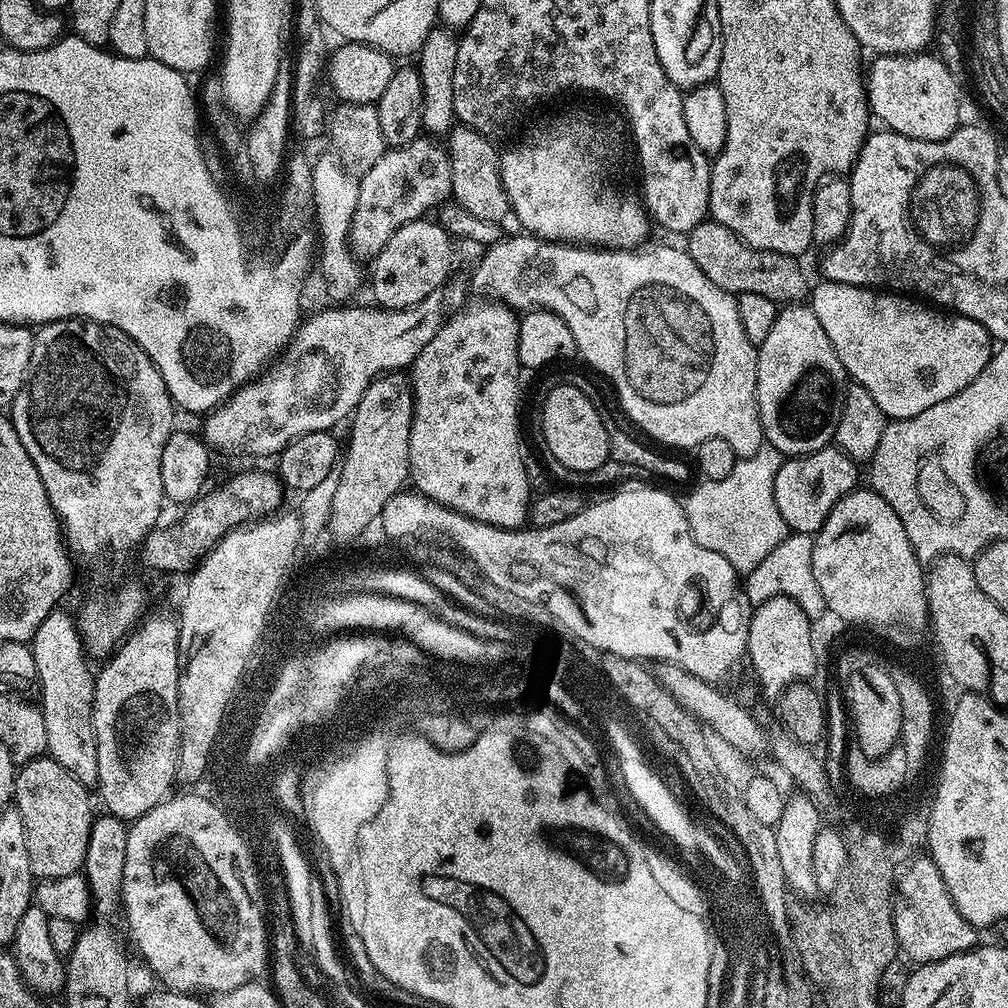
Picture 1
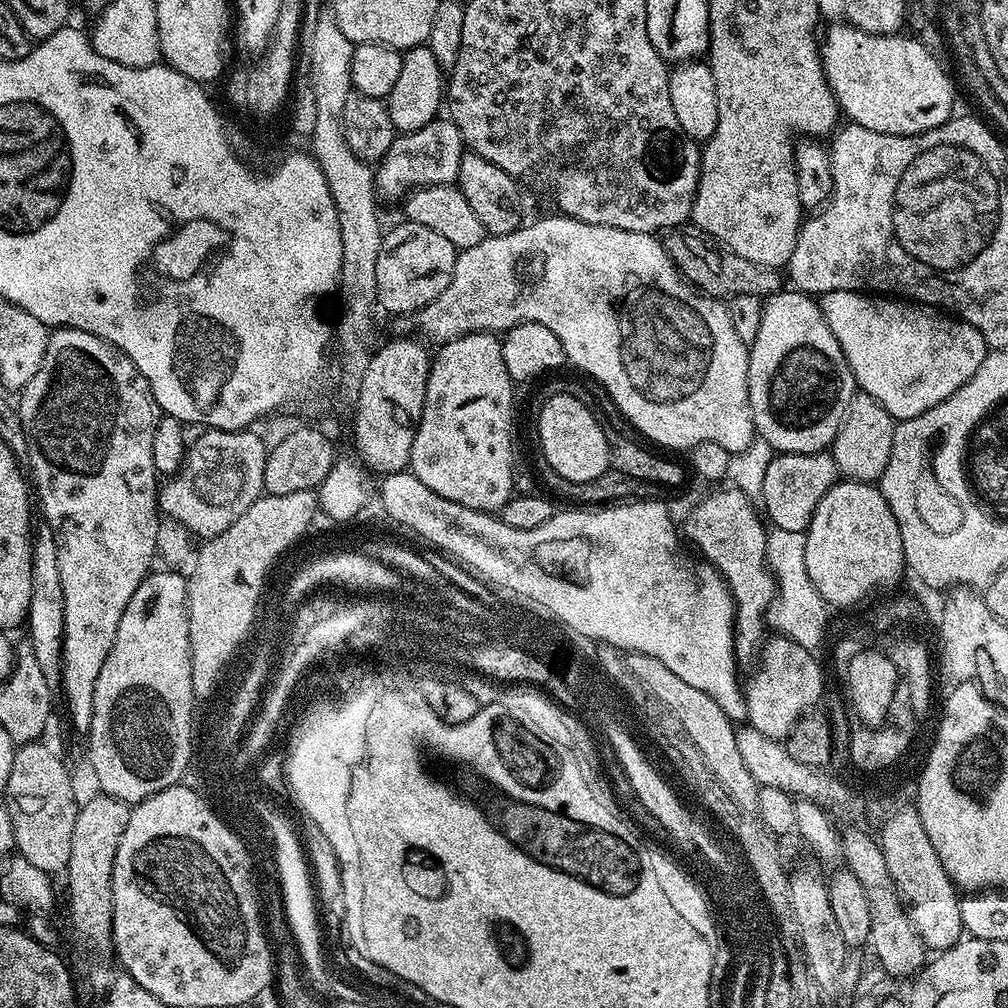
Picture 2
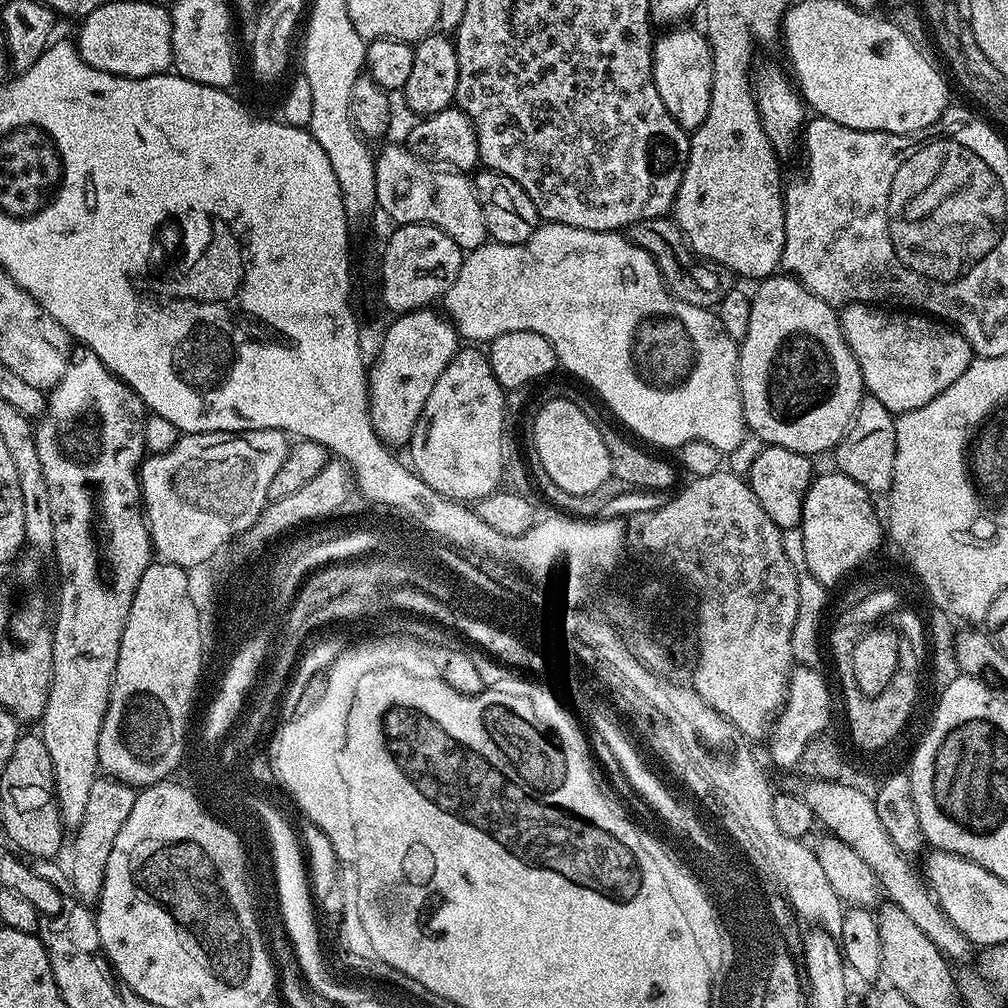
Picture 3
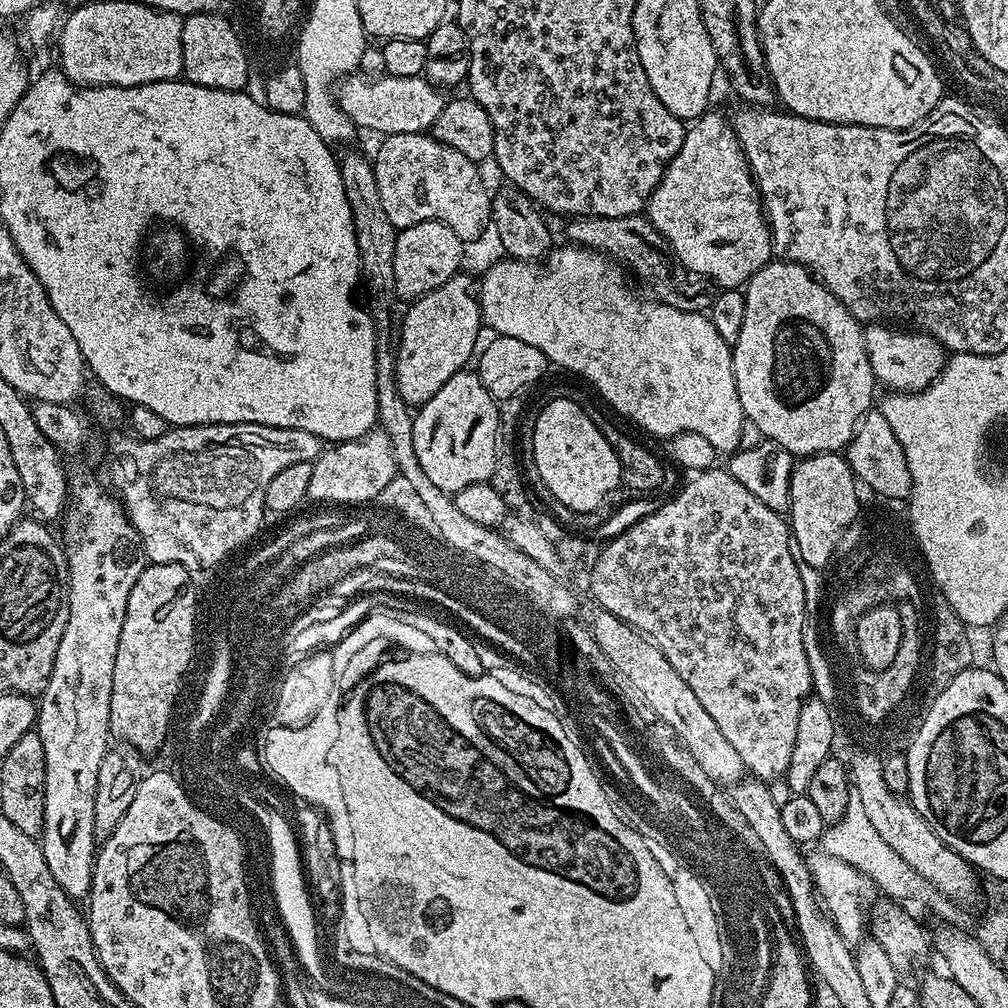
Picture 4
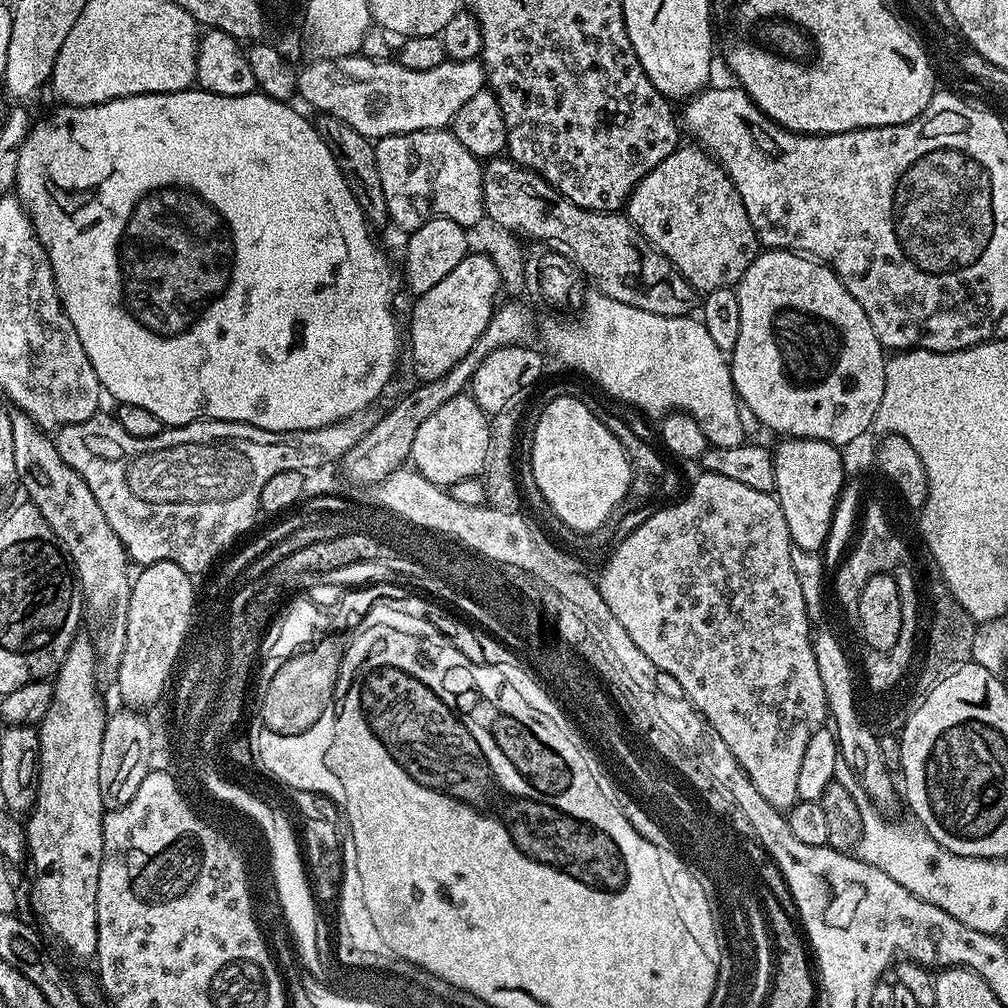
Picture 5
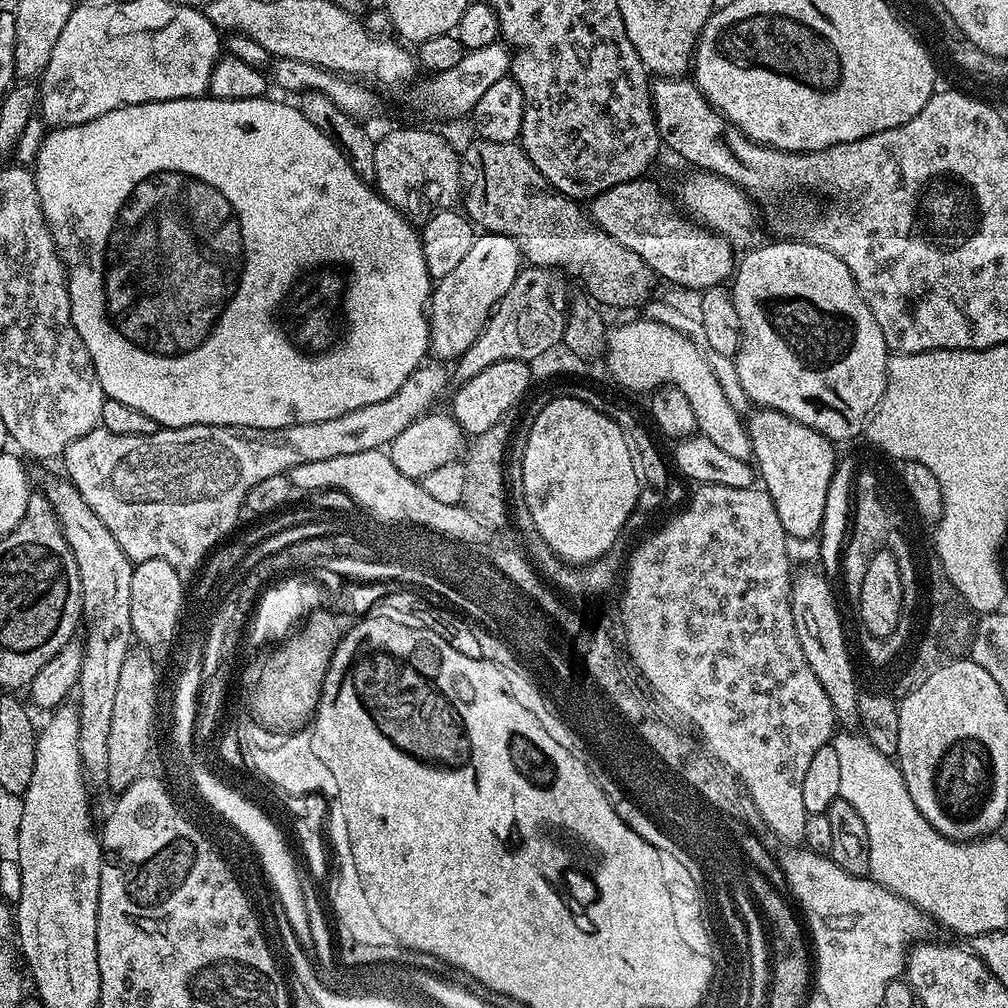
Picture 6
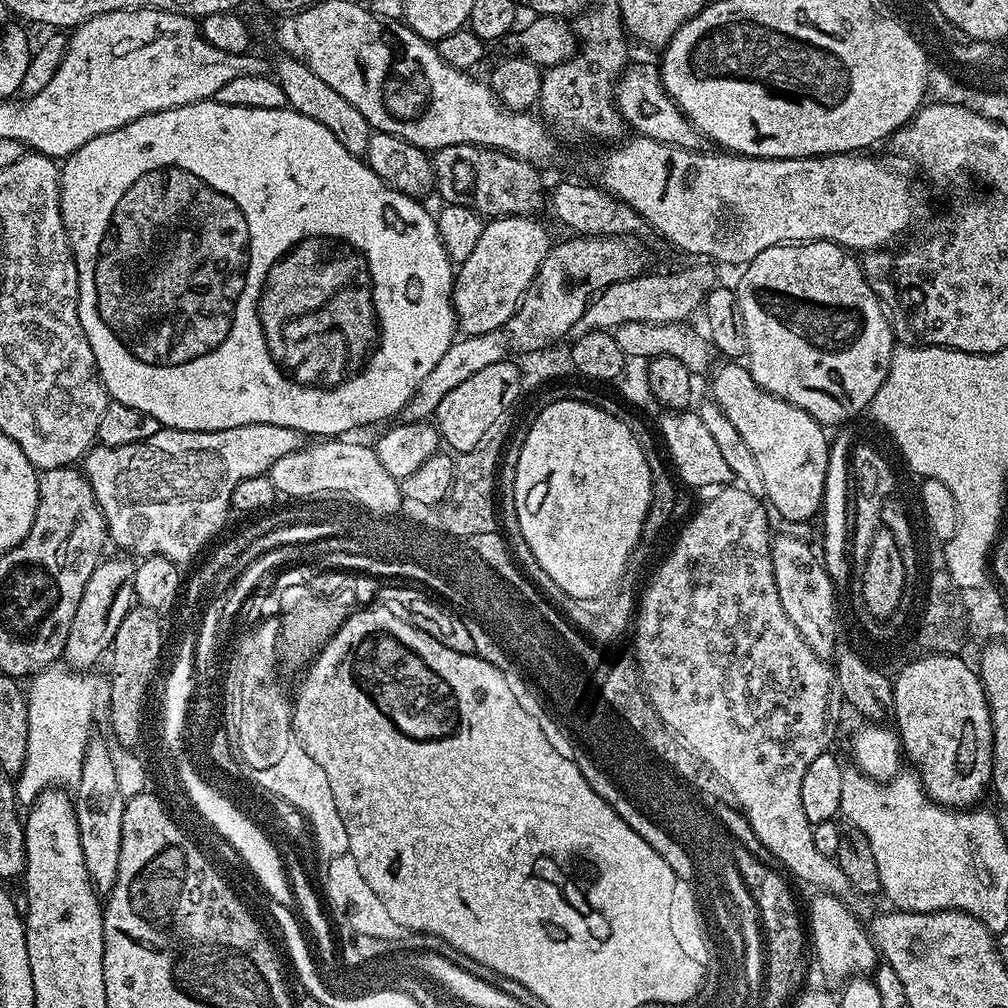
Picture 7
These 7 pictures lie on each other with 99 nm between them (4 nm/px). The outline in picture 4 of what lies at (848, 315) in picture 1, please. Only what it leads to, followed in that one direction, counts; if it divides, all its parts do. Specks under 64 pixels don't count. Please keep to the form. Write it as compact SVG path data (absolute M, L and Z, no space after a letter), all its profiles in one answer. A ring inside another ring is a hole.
M872 322L864 328L866 352L877 381L885 389L897 392L920 392L938 378L946 363L946 349L933 336L919 330L905 330L884 322Z

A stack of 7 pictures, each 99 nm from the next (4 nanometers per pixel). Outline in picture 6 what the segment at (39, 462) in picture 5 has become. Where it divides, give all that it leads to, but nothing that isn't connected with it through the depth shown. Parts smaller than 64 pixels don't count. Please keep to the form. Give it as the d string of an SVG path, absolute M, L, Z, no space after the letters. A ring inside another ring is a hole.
M61 478L52 480L42 488L43 494L50 502L58 522L62 526L62 532L70 550L74 554L74 562L78 562L78 578L80 579L80 593L84 603L82 613L83 623L88 624L88 637L83 637L84 658L80 671L80 683L78 685L78 711L80 714L80 729L78 730L78 748L82 754L82 766L84 775L89 785L101 786L108 782L108 759L107 752L110 750L110 714L114 714L114 698L118 691L118 677L122 674L122 662L126 662L128 653L134 646L134 633L130 622L130 582L132 581L132 569L134 561L118 546L118 538L106 530L102 518L86 506L86 498L78 494L71 480Z

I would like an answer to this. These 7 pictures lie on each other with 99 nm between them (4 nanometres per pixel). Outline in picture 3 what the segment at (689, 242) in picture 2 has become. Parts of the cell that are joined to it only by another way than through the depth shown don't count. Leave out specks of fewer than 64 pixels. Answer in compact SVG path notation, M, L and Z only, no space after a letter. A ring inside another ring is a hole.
M675 219L639 220L637 224L631 225L630 239L632 243L652 255L668 291L690 306L715 309L720 299L734 286L733 273L727 268L705 262L694 255Z

